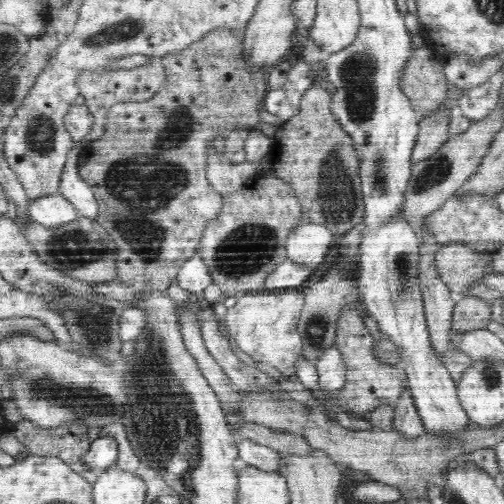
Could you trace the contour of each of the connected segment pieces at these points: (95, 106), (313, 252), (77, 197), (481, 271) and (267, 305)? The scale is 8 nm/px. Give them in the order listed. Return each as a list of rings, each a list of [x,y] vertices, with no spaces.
[[[150,57],[148,64],[131,69],[114,69],[113,71],[98,72],[86,71],[75,81],[79,94],[84,96],[85,104],[92,114],[93,125],[90,132],[83,138],[82,144],[98,139],[105,133],[107,110],[116,103],[145,101],[154,96],[165,80],[165,70],[162,67],[162,58]]]
[[[300,223],[290,231],[285,242],[287,259],[313,271],[326,259],[328,250],[334,243],[329,228],[318,223]]]
[[[78,142],[73,143],[70,152],[67,152],[65,165],[59,176],[59,193],[74,205],[79,216],[97,220],[98,201],[93,188],[82,179],[78,171],[78,162],[83,151],[85,147]]]
[[[449,242],[436,252],[436,269],[440,279],[456,298],[462,297],[469,287],[493,271],[493,254],[476,252],[462,242]]]
[[[263,290],[240,294],[236,305],[226,312],[226,329],[236,346],[256,363],[274,366],[283,376],[294,376],[296,359],[303,354],[303,342],[297,332],[303,303],[300,290]]]

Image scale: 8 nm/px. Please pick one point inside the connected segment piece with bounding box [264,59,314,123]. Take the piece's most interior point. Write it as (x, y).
(283, 102)

